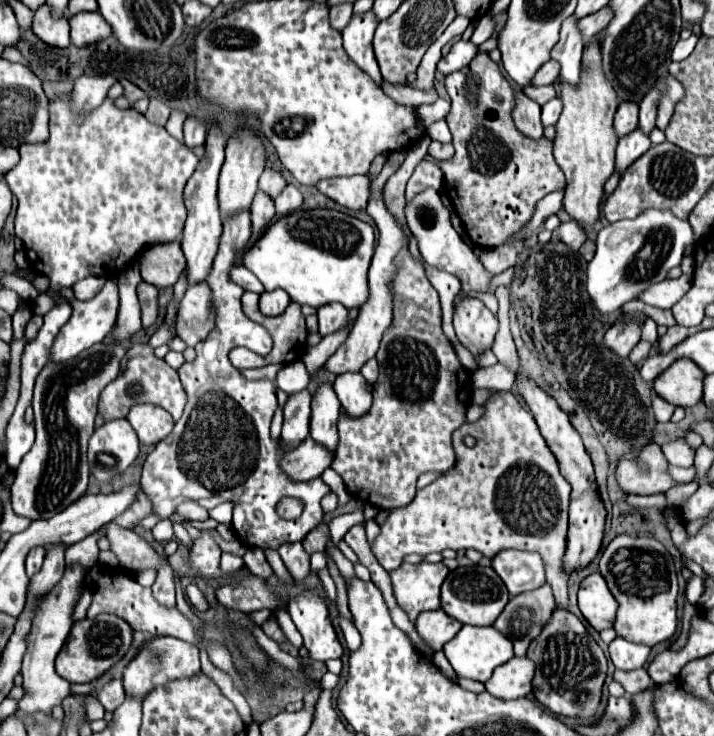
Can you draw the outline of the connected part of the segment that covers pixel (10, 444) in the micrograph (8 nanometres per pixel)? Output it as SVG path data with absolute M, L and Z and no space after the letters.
M71 94L49 104L49 140L39 144L21 144L19 164L5 174L11 192L19 200L15 232L23 240L29 270L33 274L49 278L49 290L55 300L55 306L45 314L45 324L41 326L37 338L33 342L27 342L21 358L21 396L5 432L5 462L9 470L15 470L19 466L19 462L35 442L35 428L33 424L25 422L25 408L31 404L35 376L49 362L53 338L57 338L61 326L67 324L67 320L71 318L69 302L61 296L61 290L73 288L75 282L89 276L117 278L123 272L121 268L131 266L141 256L145 246L179 240L187 218L183 188L199 164L199 158L189 148L185 148L185 144L175 140L165 128L151 124L143 114L133 108L119 110L115 108L113 100L107 98L93 114L81 116L73 114L69 110L69 104Z

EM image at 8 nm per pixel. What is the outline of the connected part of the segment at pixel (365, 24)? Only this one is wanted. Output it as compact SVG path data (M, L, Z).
M365 12L361 16L353 16L349 26L343 34L343 48L349 54L349 58L357 64L359 70L363 70L367 76L375 80L375 84L383 84L383 76L377 64L377 58L373 56L373 32L377 28L377 18L373 12Z

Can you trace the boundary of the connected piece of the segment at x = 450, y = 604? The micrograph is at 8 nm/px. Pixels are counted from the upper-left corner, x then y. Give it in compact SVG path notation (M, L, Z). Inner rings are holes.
M475 564L475 566L463 566L447 574L443 586L441 586L441 608L461 624L471 626L491 626L497 616L503 612L503 608L509 602L509 592L503 584L503 580L497 576L497 572L489 564Z

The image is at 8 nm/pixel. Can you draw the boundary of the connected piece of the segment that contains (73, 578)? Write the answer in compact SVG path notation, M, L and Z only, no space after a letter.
M73 566L71 570L67 570L63 574L63 578L55 586L55 590L45 596L45 602L41 604L41 608L33 620L33 630L27 636L29 646L27 646L27 654L23 658L23 670L21 670L23 688L27 690L27 694L19 700L19 708L29 714L37 712L37 710L51 714L51 708L61 704L61 700L69 696L69 682L55 672L55 658L73 626L71 614L81 596L81 590L83 590L83 570L79 566Z

